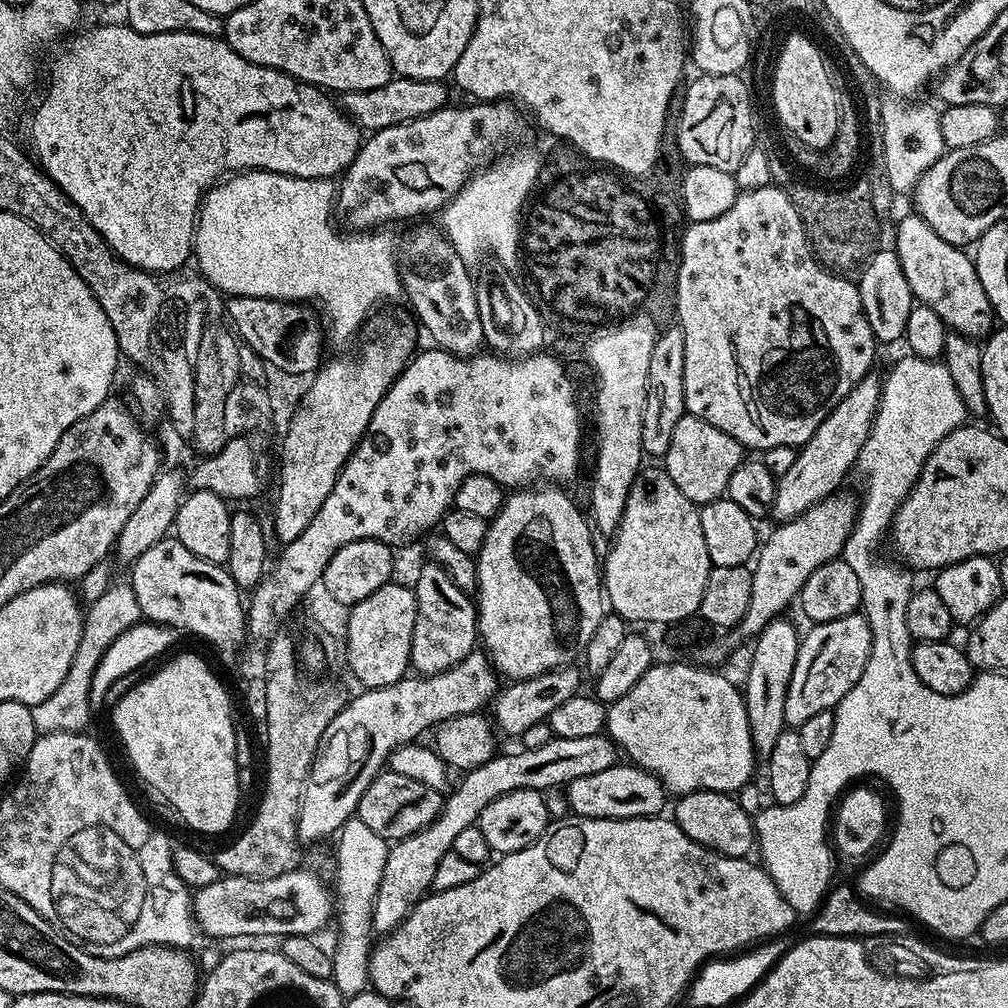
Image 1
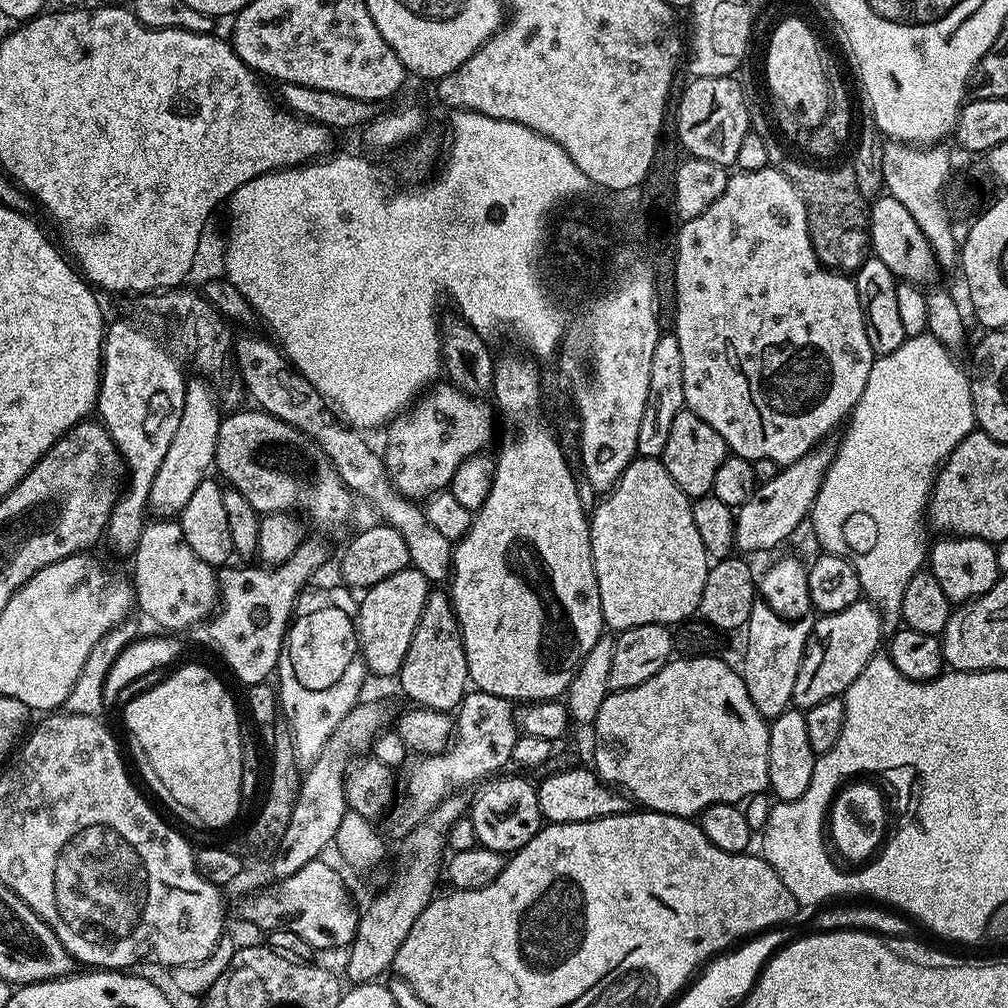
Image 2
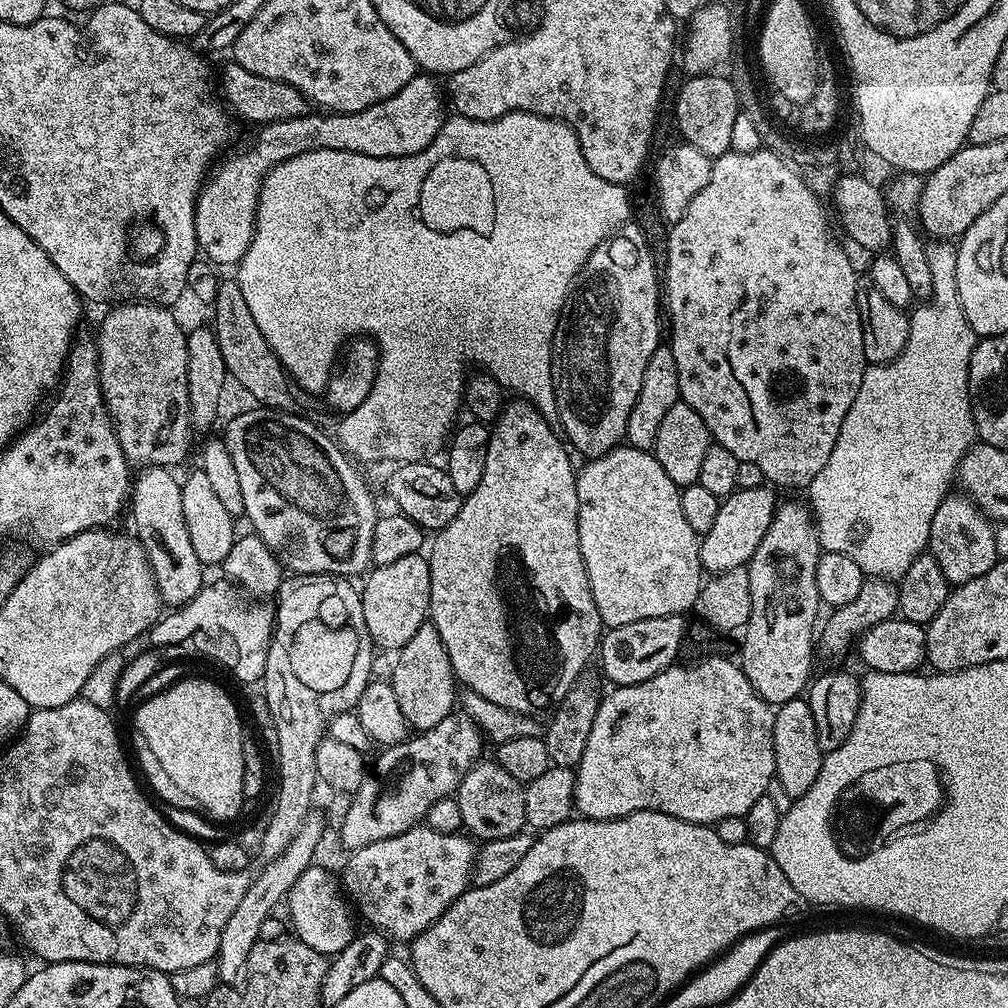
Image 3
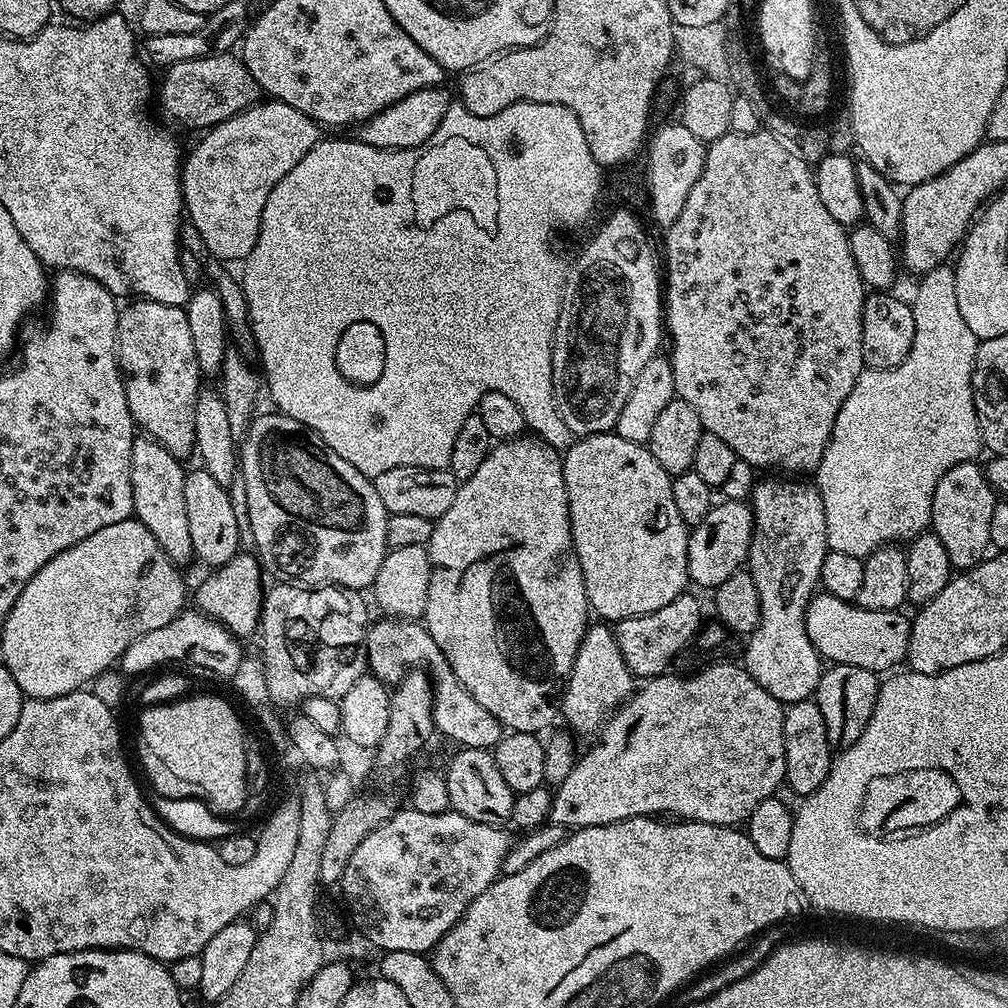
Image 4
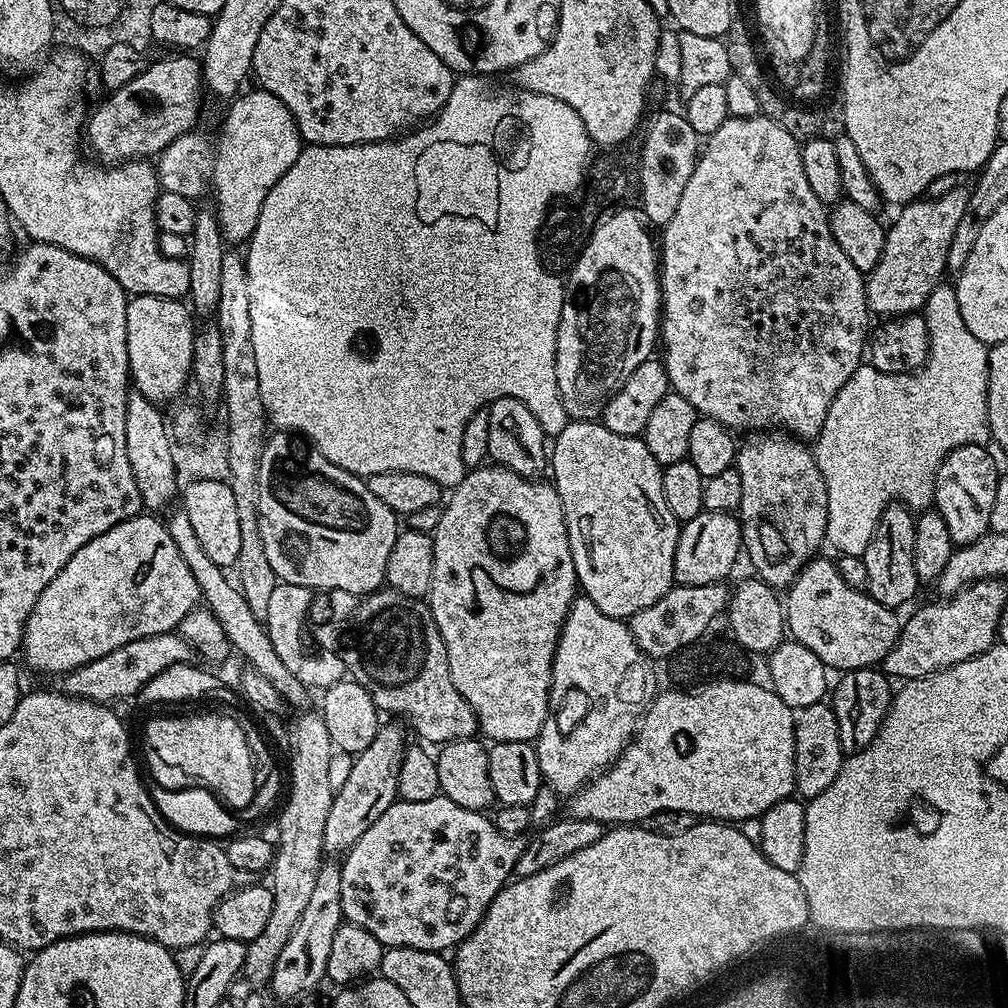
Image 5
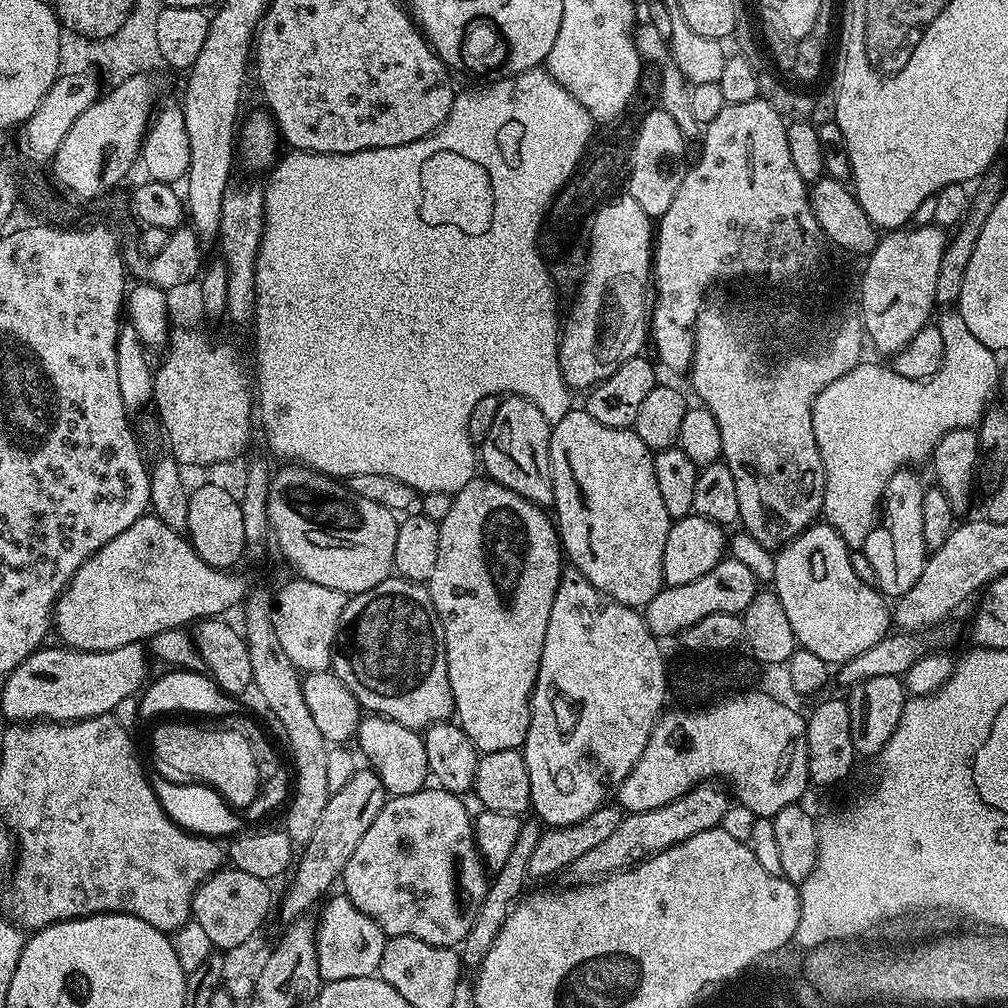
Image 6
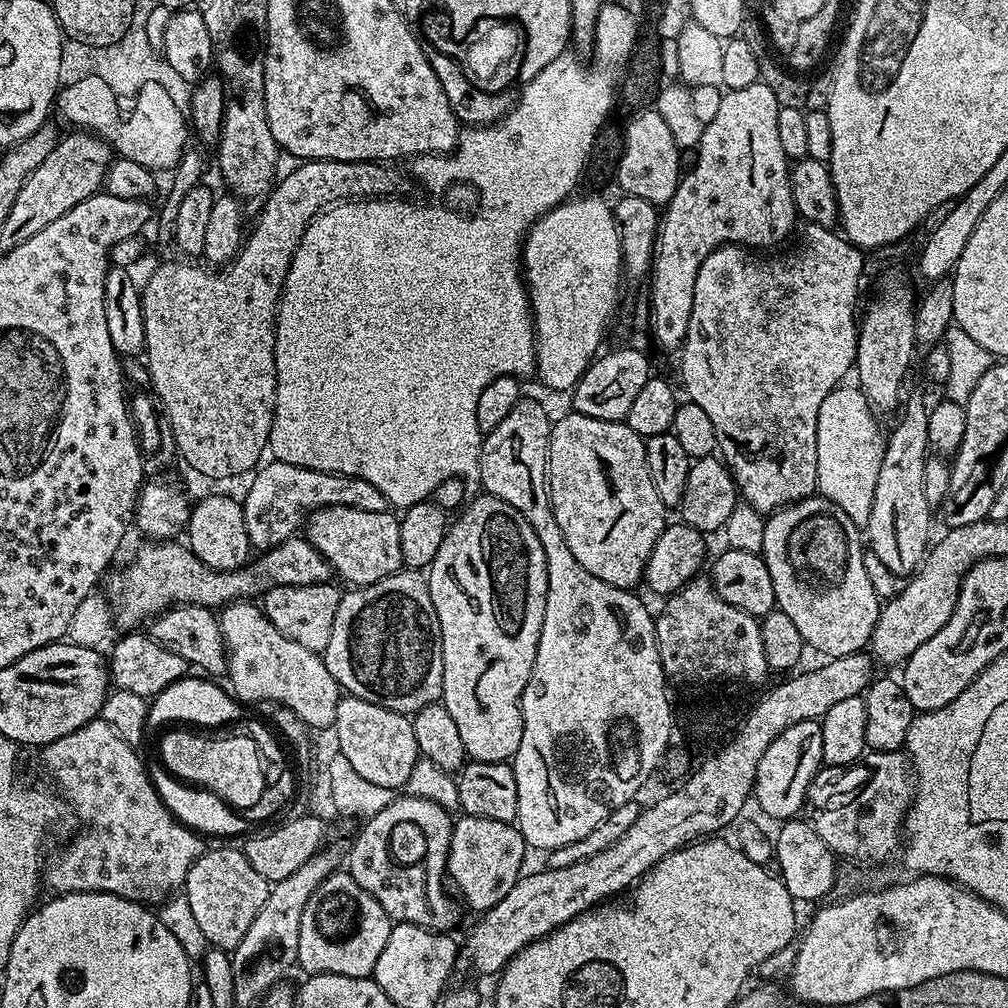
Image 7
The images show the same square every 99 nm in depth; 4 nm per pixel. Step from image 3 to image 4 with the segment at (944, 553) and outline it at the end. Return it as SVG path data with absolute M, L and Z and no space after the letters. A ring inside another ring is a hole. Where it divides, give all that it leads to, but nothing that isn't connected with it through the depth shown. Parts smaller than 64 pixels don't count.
M969 462L946 470L932 499L930 530L942 540L942 546L946 546L946 554L950 554L952 568L956 570L976 567L990 552L990 517L994 515L998 493L992 489L985 469L978 465Z

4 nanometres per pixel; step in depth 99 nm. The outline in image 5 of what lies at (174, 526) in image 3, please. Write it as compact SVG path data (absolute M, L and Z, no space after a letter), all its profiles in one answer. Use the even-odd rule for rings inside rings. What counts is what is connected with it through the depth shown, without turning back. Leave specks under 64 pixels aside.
M137 390L129 391L126 402L126 458L130 458L130 470L138 482L140 503L145 509L164 508L178 496L178 477L171 454L171 438L166 416L155 403Z

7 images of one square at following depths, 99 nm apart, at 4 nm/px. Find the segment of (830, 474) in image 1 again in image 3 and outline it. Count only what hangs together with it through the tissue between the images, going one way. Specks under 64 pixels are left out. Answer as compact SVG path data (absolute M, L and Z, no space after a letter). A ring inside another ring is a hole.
M771 487L737 488L736 491L723 497L718 510L718 518L714 518L714 526L699 537L700 567L705 573L715 574L734 570L747 565L752 559L754 550L758 550L758 542L762 542L762 534L772 521L772 515L778 507L778 499Z

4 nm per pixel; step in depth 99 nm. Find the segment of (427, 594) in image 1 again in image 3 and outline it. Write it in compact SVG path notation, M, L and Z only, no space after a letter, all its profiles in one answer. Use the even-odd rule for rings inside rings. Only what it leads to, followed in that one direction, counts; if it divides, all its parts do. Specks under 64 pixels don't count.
M426 622L414 634L414 638L406 642L406 646L398 649L395 656L396 665L392 668L390 683L398 702L398 710L402 710L409 729L425 732L438 726L442 718L453 715L452 702L458 698L458 681L452 674L450 658L438 638L436 627Z

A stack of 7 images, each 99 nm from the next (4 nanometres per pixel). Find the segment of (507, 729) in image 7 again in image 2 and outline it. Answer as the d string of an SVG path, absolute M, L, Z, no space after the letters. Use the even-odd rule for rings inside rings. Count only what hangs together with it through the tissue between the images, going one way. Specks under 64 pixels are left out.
M500 356L496 361L494 382L491 395L494 399L498 416L504 419L508 433L500 444L500 453L495 453L496 469L494 470L494 486L490 486L490 495L486 502L472 517L470 530L458 541L452 549L450 565L450 599L456 621L462 634L462 646L466 650L466 666L468 679L479 691L494 694L498 698L506 698L513 702L535 702L537 700L555 700L567 693L570 682L586 654L590 654L590 646L598 642L605 631L606 625L602 618L602 602L598 598L598 578L594 574L594 558L592 557L592 539L590 538L590 516L584 512L584 504L580 501L580 488L572 477L572 468L556 441L550 425L544 421L540 413L540 372L536 369L537 361L524 356Z

